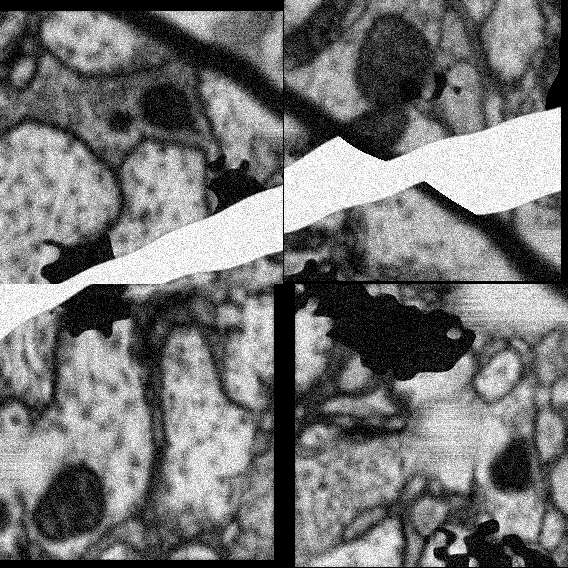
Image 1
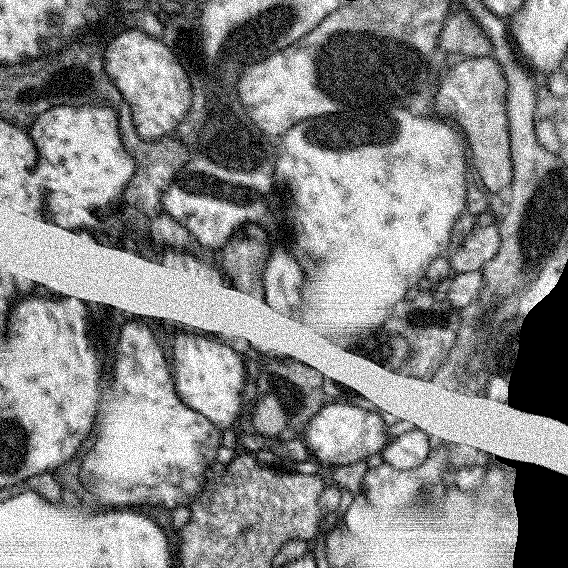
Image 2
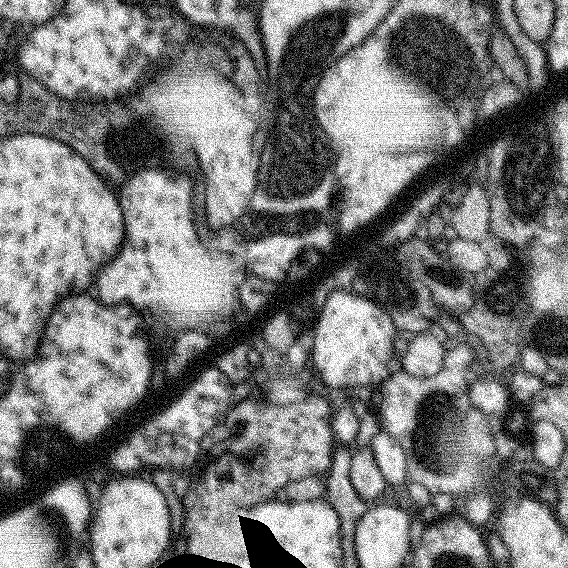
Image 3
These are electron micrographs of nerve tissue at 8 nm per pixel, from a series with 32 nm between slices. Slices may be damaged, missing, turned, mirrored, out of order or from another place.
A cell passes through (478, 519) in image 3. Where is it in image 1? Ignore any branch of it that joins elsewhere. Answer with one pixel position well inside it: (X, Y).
(553, 529)

